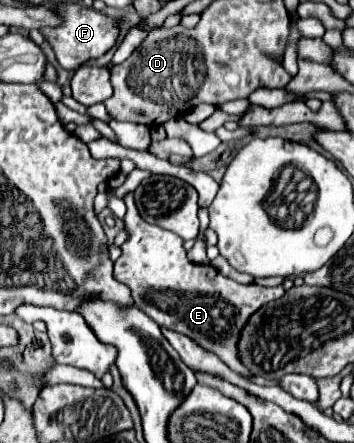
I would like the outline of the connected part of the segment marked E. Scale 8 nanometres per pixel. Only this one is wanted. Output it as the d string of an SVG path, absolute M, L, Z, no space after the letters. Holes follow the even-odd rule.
M134 192L124 196L124 204L128 208L124 214L124 230L128 232L128 240L120 246L122 256L114 262L114 278L132 290L134 304L144 314L152 316L154 322L190 336L202 348L214 352L234 372L250 376L236 356L240 330L252 312L270 300L278 300L284 294L284 288L238 284L230 278L224 278L208 264L192 264L186 256L180 236L140 218L134 204ZM226 306L232 306L236 312L226 316Z

